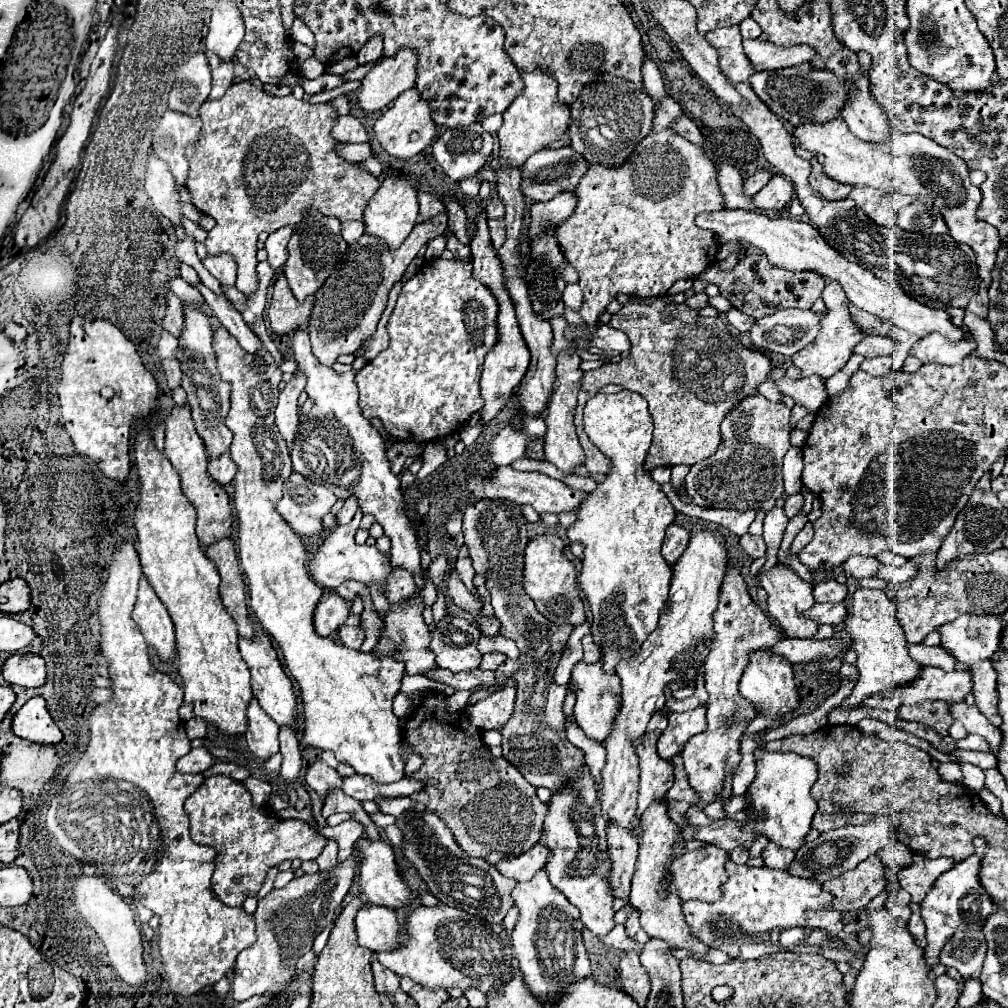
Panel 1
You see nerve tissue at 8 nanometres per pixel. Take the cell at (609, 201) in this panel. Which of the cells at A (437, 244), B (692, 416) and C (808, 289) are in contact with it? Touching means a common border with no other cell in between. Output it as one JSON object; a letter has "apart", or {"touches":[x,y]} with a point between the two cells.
{"A":"apart","B":{"touches":[650,296]},"C":{"touches":[706,267]}}

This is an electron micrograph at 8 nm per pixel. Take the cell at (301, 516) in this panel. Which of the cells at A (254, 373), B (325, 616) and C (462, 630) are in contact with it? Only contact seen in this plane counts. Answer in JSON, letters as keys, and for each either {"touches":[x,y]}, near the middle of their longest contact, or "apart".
{"A":{"touches":[280,515]},"B":"apart","C":"apart"}

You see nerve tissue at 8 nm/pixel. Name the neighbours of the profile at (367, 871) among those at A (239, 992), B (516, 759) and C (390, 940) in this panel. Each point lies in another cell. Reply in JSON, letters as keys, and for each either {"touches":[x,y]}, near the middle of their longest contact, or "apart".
{"A":{"touches":[356,869]},"B":"apart","C":{"touches":[381,905]}}

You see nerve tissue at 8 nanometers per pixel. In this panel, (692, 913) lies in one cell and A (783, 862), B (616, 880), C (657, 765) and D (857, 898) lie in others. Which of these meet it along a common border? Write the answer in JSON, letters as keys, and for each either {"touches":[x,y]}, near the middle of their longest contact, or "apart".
{"A":{"touches":[775,868]},"B":"apart","C":"apart","D":{"touches":[831,900]}}

